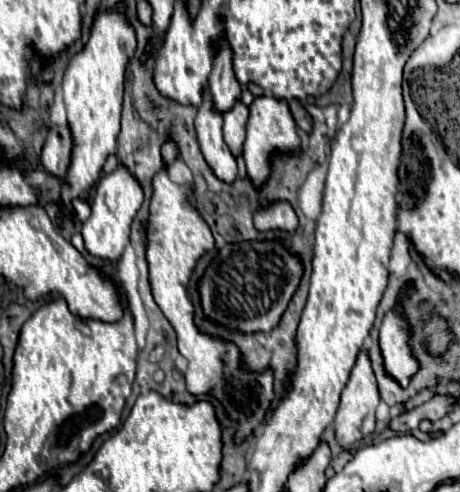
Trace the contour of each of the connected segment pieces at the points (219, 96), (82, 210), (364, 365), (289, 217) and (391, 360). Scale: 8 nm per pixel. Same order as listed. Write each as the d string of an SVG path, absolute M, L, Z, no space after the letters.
M223 43L223 49L217 53L213 71L209 77L209 93L213 97L213 109L225 113L241 99L241 85L235 79L231 67L231 49Z
M75 199L73 201L73 205L75 205L75 223L77 221L85 221L85 219L89 219L89 215L91 215L91 209L89 209L89 203L87 201L83 201L83 199Z
M361 351L355 367L351 369L351 377L341 393L341 405L335 417L335 435L341 447L349 449L355 443L359 443L363 437L371 435L375 431L375 409L379 405L379 389L377 389L377 379L371 367L371 359L367 355L367 351Z
M275 201L269 207L263 207L261 211L253 213L253 225L257 231L281 229L293 233L299 225L299 219L289 201Z
M399 307L389 311L383 319L379 345L385 359L385 369L391 377L395 377L403 387L407 387L409 377L417 371L417 361L411 355L407 345L407 327L409 323L399 315Z

